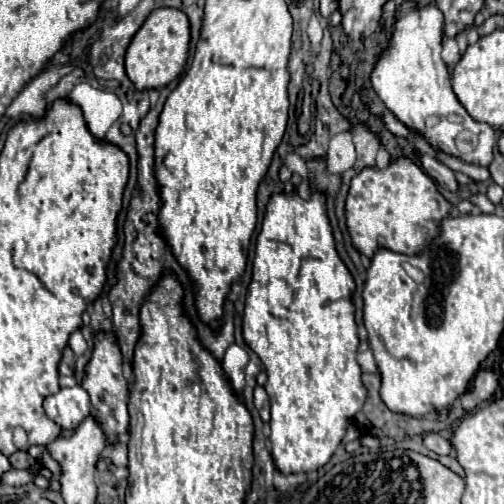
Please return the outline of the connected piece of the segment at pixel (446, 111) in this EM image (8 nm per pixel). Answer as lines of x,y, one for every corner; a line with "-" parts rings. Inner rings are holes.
414,2
402,4
396,14
392,42
372,72
372,88
378,94
378,98
388,106
388,110
406,128
420,134
432,150
456,156
468,164
490,166
494,158
496,132
488,124
474,122
464,110
464,106
458,102
450,86
448,68
440,58
442,34
444,16
434,4
426,8
418,8
-
430,120
432,128
428,128
-
462,132
468,132
478,138
478,150
458,150
458,136

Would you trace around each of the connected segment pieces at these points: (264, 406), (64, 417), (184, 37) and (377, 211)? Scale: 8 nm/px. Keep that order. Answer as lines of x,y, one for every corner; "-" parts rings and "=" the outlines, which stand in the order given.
262,386
254,388
254,406
260,412
262,420
268,422
270,420
270,402
268,402
268,394
266,394
266,390
=
76,384
74,388
62,388
60,392
44,400
44,410
62,430
76,430
78,424
90,414
88,392
=
156,8
126,50
126,74
138,90
164,88
182,74
190,48
190,20
178,8
=
406,156
396,158
384,170
368,166
356,174
344,204
352,246
368,258
382,248
408,256
422,252
430,240
440,236
440,222
450,216
452,208
454,204
438,192
434,180

